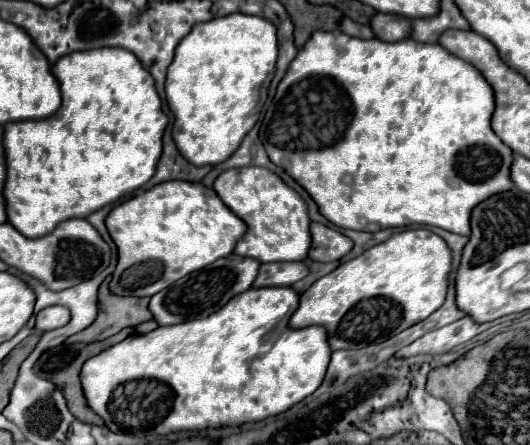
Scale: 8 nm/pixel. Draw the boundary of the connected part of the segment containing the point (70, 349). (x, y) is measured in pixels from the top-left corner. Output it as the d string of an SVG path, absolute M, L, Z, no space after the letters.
M126 328L126 330L118 332L116 336L106 338L106 340L102 340L102 342L92 342L92 344L62 344L62 346L56 346L56 348L48 350L48 352L46 352L38 362L36 362L34 370L36 370L36 374L38 374L38 376L42 376L42 374L44 374L44 378L52 380L52 382L54 382L54 384L64 392L64 396L66 396L66 400L68 400L68 408L70 408L70 412L72 412L78 420L82 420L82 422L86 422L86 424L102 426L102 424L104 424L104 420L102 420L96 412L92 412L92 408L88 406L86 396L84 396L84 392L82 392L82 384L80 384L80 370L82 370L82 364L84 364L88 358L92 358L92 356L96 356L96 354L100 354L100 352L108 350L110 346L114 346L114 344L122 342L124 338L132 336L134 332L136 332L134 328Z

